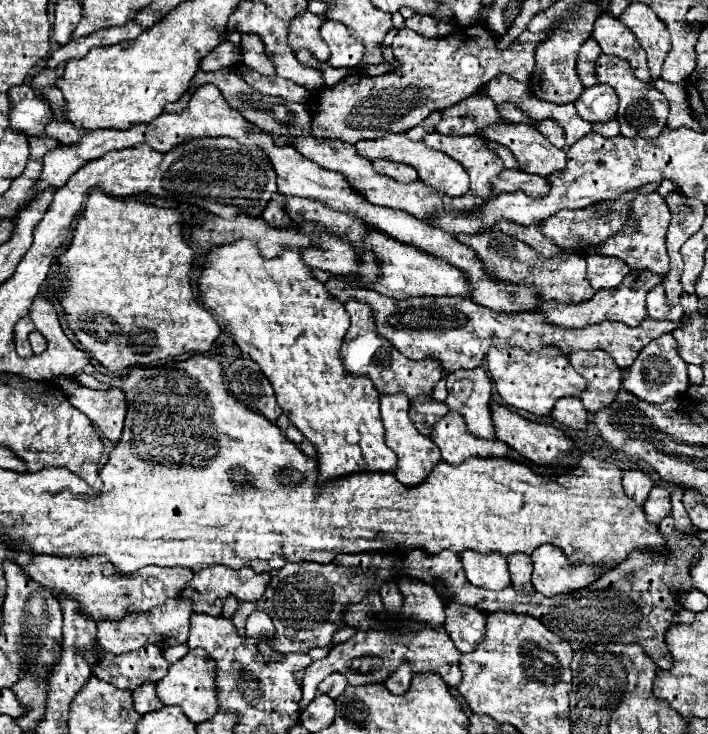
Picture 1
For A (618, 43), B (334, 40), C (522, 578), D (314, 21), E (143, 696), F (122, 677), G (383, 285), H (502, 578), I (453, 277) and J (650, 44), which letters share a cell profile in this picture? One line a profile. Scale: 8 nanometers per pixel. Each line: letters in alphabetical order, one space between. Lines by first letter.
A
B
C
D
E
F
G I
H
J

